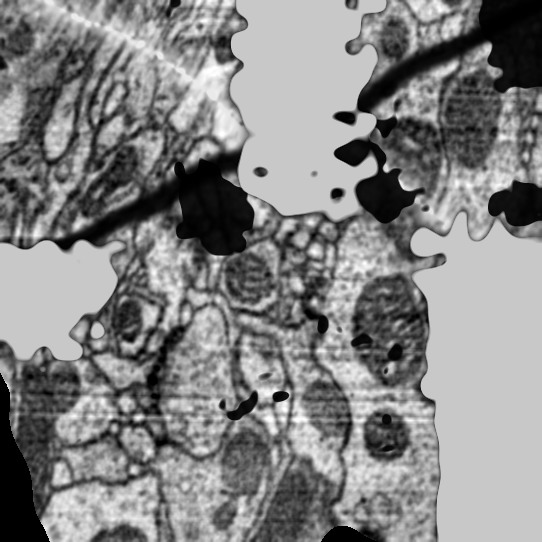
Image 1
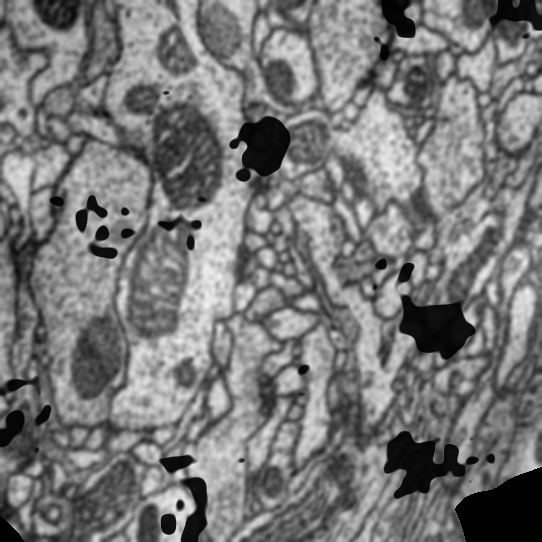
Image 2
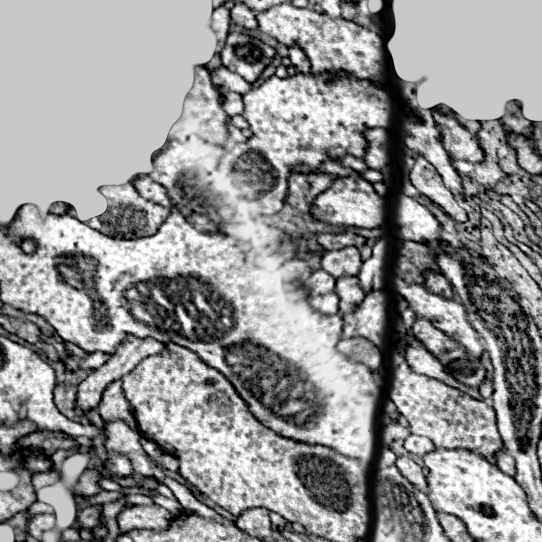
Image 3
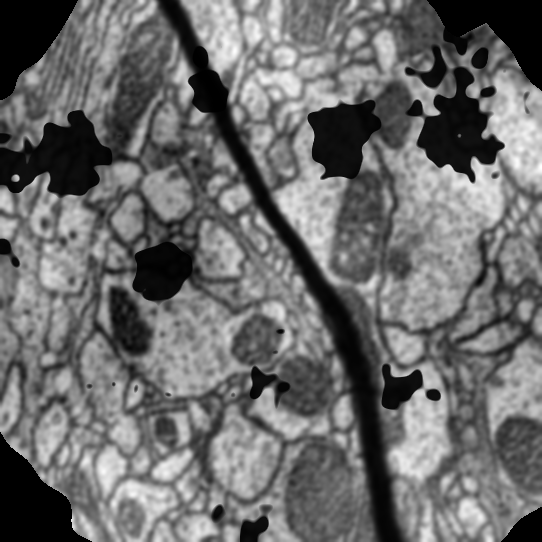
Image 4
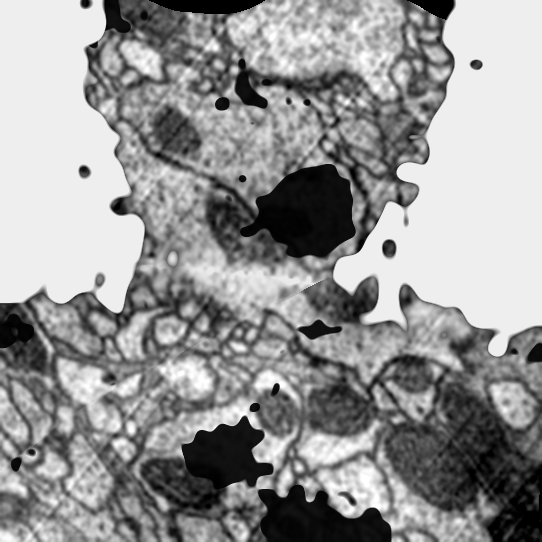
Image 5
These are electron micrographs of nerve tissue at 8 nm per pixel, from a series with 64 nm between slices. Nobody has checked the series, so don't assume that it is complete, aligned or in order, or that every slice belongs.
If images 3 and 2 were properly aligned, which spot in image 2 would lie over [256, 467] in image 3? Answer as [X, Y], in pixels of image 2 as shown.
[80, 293]

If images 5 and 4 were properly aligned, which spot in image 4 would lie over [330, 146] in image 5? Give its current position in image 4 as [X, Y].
[486, 237]

